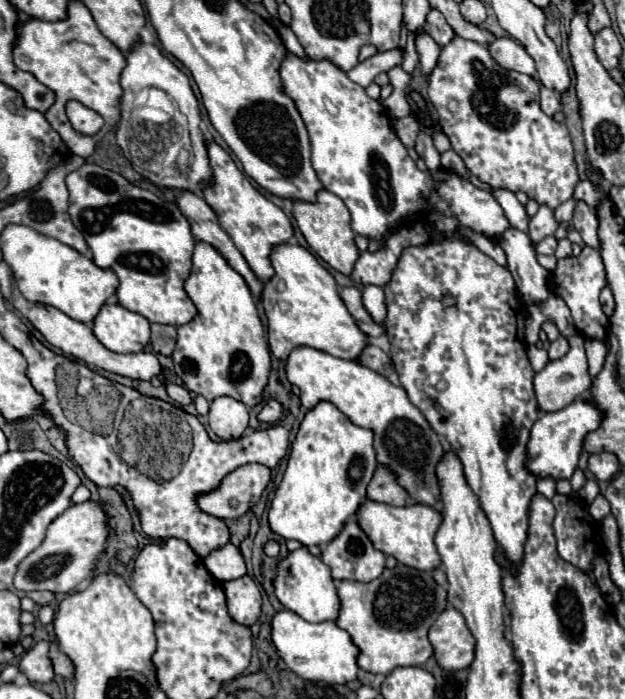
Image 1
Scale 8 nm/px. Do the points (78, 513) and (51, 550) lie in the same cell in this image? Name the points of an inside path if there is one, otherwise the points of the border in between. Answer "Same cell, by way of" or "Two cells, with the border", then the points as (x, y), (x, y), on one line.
Same cell, by way of (65, 536)

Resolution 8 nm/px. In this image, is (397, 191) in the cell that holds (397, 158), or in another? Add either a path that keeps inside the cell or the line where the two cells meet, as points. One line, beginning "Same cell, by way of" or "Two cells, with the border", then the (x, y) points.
Same cell, by way of (394, 175)

